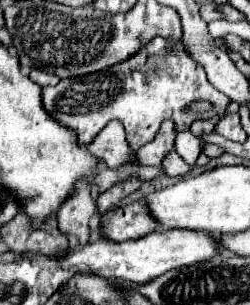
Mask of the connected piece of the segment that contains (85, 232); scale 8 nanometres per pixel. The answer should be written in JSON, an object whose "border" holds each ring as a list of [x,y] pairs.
{"border":[[[79,181],[71,199],[67,199],[67,203],[57,213],[59,231],[63,235],[75,235],[79,239],[79,245],[87,245],[91,239],[89,219],[95,211],[97,211],[97,205],[95,205],[95,199],[91,197],[89,183]]]}

